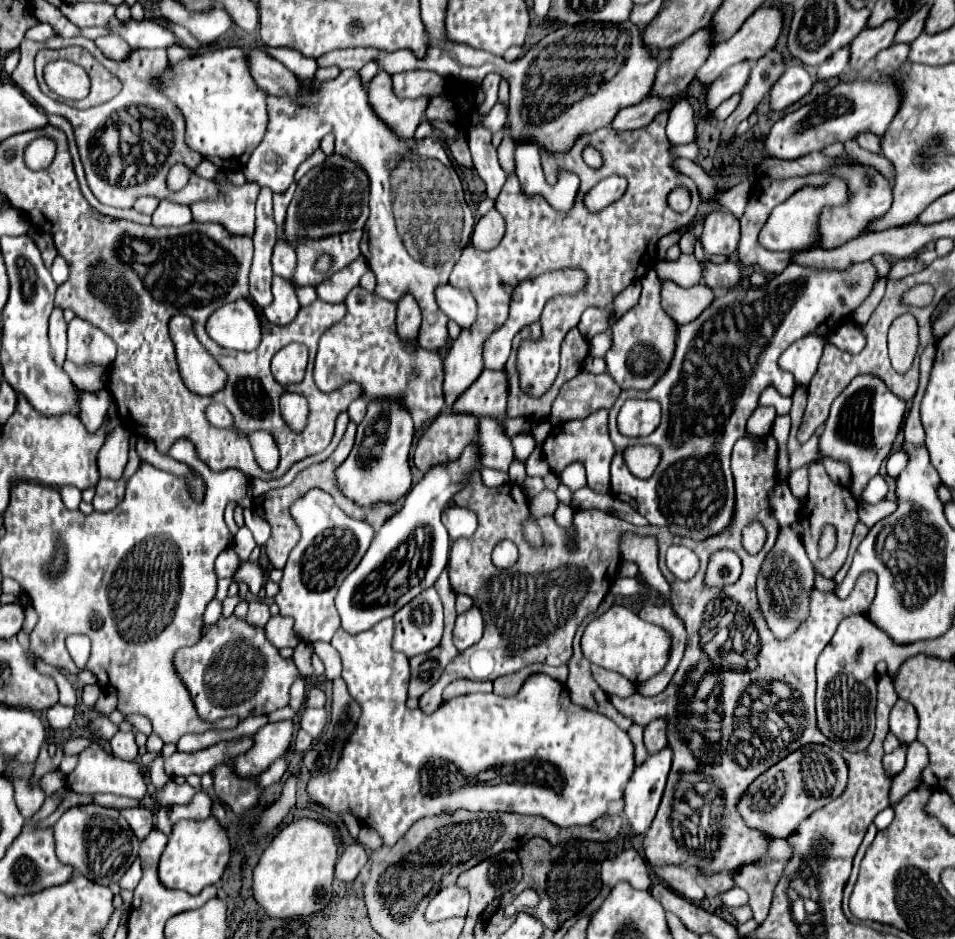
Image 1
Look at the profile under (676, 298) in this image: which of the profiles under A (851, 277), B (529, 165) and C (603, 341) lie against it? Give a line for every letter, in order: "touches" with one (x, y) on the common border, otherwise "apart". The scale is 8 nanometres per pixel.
A: touches (700, 313)
B: apart
C: apart

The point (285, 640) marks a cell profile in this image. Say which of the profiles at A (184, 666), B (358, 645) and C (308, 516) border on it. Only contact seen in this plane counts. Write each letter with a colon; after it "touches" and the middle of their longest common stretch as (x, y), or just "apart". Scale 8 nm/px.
A: touches (269, 640)
B: apart
C: touches (292, 625)

